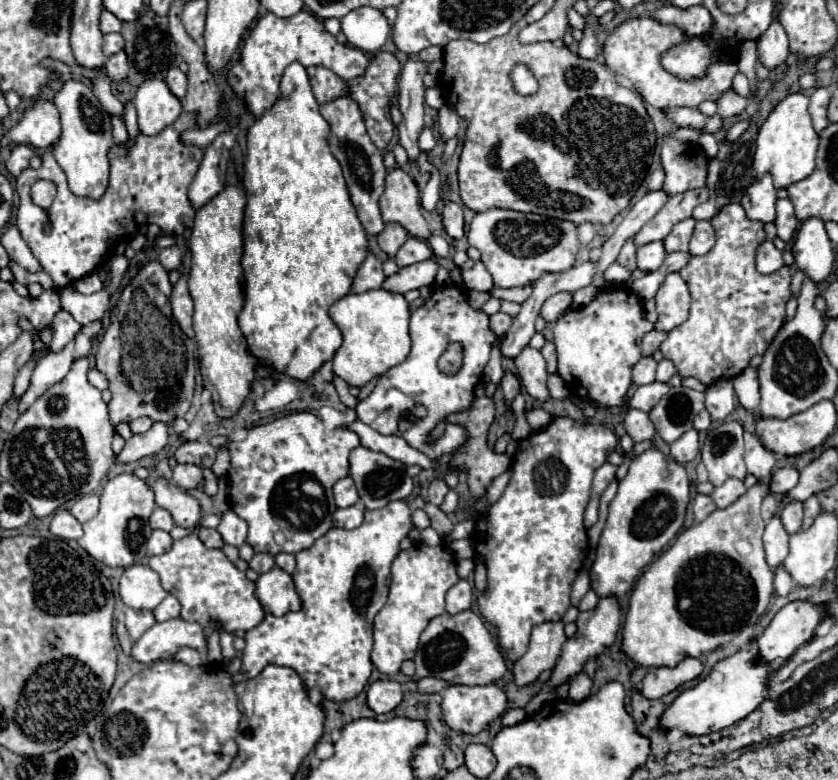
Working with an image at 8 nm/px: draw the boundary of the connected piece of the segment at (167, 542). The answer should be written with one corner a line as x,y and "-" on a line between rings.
152,531
150,539
148,539
148,547
146,547
146,555
162,555
164,551
168,551
168,547
172,547
172,537
166,531

